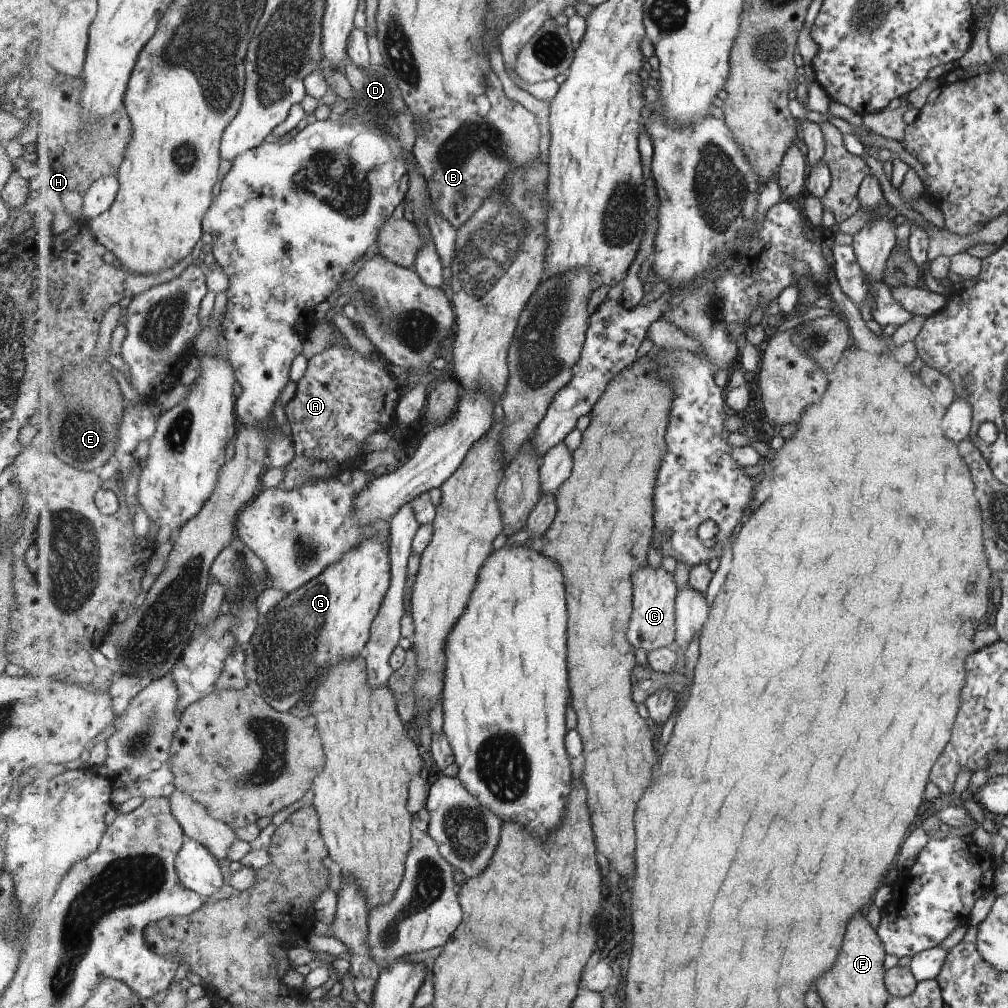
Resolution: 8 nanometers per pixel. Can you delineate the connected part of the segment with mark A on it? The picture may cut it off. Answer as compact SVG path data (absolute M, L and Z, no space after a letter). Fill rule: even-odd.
M341 342L337 344L337 346L332 346L325 350L325 352L317 354L317 356L313 356L313 358L308 359L307 370L305 370L305 374L300 378L298 382L298 393L295 395L295 398L284 406L285 414L287 416L287 421L291 426L293 439L296 448L296 457L295 460L285 468L284 479L278 485L281 490L293 490L295 488L303 488L307 482L311 482L311 480L327 480L330 477L337 477L343 470L349 470L351 472L355 470L350 470L349 466L351 464L356 464L357 468L359 465L365 462L364 456L365 453L365 444L367 444L367 438L371 436L371 434L375 434L375 432L384 432L393 425L393 420L396 420L396 408L399 404L400 398L402 397L399 392L400 386L395 382L395 372L391 370L392 362L389 362L379 349L371 350L371 354L361 354L361 352L357 352L355 348L351 348L349 346L349 342Z

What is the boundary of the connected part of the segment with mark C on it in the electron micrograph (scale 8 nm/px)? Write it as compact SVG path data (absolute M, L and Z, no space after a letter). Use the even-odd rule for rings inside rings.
M647 563L643 568L637 568L633 574L634 613L630 622L628 638L635 648L641 648L645 653L657 648L675 645L676 640L676 601L678 588L673 580L673 574L665 570L663 564L652 568Z

